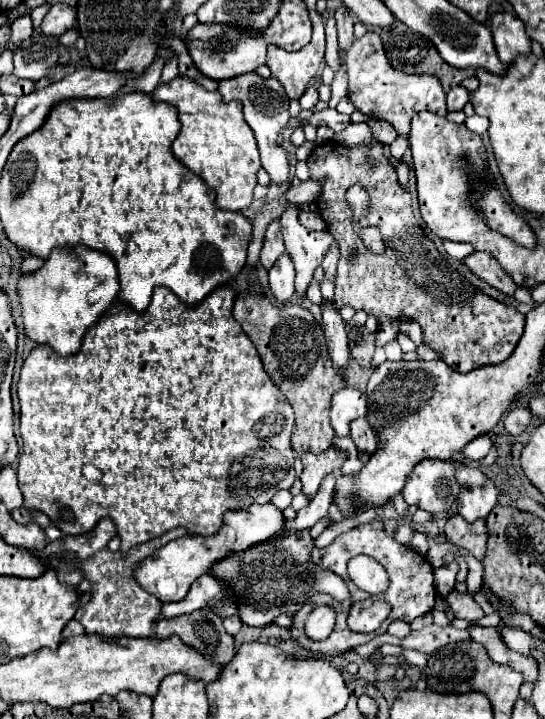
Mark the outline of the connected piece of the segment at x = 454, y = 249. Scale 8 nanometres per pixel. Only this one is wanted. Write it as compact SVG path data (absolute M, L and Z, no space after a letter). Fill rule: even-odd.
M445 240L443 246L445 246L447 254L451 258L457 258L457 260L463 260L465 256L469 256L473 252L473 246L471 244L461 244L461 242L449 242L449 240Z

